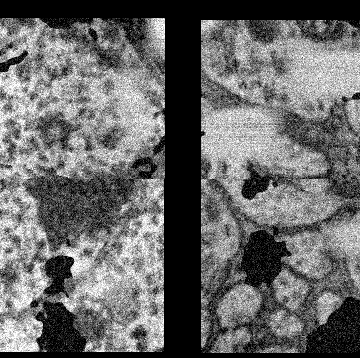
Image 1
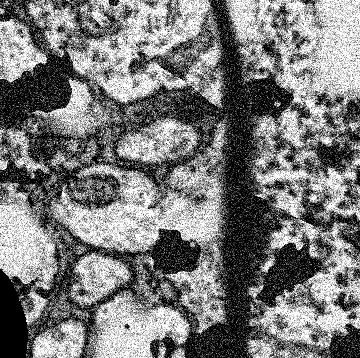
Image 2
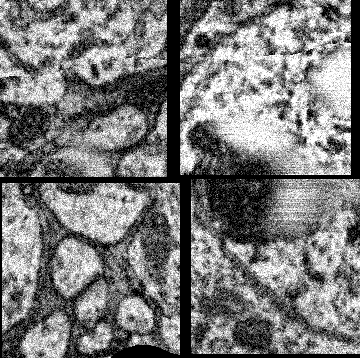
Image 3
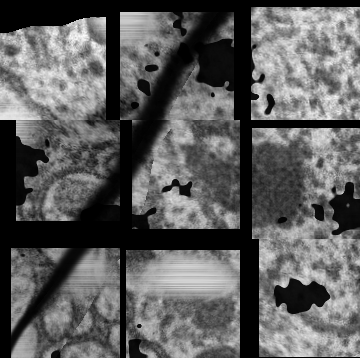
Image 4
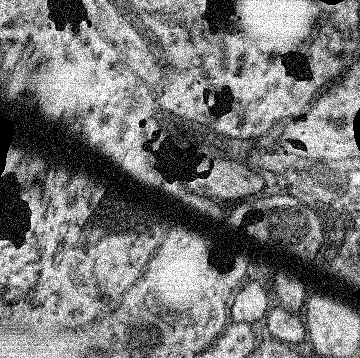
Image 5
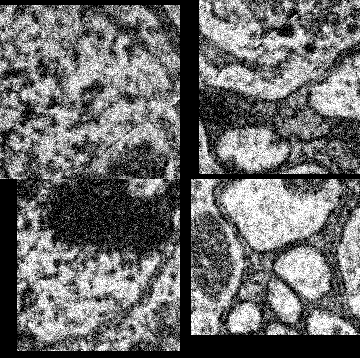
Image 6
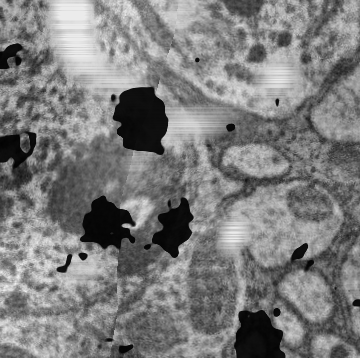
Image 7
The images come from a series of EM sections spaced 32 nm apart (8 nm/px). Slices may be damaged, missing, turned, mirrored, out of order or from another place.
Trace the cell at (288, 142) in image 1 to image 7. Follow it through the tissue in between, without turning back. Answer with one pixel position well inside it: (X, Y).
(259, 161)

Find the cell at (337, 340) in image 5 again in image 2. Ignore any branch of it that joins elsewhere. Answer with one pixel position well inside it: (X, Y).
(59, 348)

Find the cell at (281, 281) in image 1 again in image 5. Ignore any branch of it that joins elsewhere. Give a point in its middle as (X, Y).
(290, 287)

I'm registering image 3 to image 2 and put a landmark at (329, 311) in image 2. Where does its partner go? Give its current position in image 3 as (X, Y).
(357, 292)

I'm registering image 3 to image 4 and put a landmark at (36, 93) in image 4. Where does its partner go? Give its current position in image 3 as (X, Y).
(20, 52)

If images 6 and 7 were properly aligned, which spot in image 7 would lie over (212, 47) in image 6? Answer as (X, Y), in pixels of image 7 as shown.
(182, 87)

